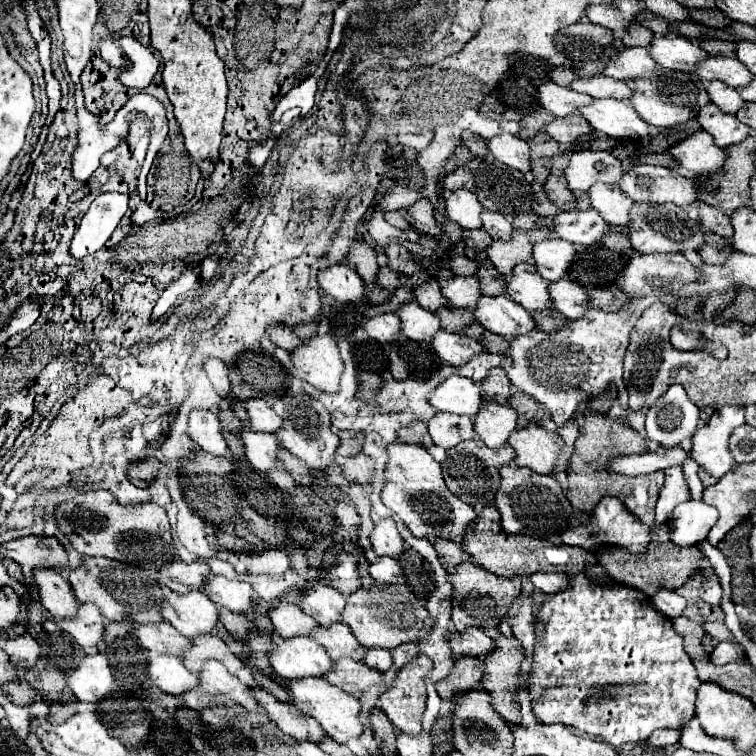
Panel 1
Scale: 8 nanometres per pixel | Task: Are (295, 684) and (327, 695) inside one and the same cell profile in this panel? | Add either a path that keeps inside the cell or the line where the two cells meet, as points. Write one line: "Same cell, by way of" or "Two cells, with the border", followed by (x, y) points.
Same cell, by way of (311, 692)

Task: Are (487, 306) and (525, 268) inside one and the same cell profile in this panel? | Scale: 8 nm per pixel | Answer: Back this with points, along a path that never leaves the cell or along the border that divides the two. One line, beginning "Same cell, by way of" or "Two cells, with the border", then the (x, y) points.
Two cells, with the border (505, 294), (510, 299), (512, 299), (513, 302), (519, 303), (522, 307), (524, 307), (526, 311), (529, 311), (532, 314)

